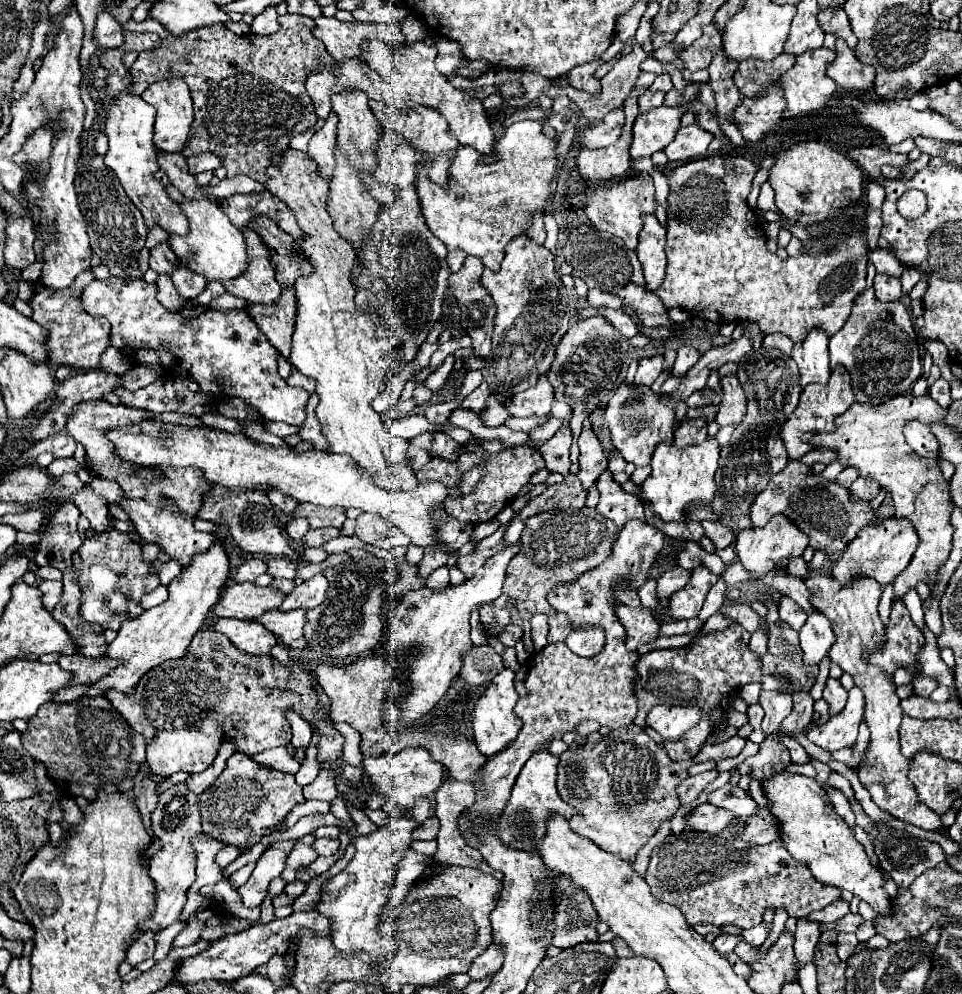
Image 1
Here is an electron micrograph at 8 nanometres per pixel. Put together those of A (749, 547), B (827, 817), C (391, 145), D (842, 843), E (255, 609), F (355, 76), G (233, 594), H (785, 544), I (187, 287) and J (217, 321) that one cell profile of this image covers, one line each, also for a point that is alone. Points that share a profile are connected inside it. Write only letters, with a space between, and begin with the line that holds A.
A H
B D
C
E G
F
I
J

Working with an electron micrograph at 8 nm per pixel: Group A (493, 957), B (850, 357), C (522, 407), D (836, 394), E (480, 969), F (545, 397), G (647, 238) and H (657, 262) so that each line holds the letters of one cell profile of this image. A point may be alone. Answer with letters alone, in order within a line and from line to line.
A E
B
C F
D
G H

